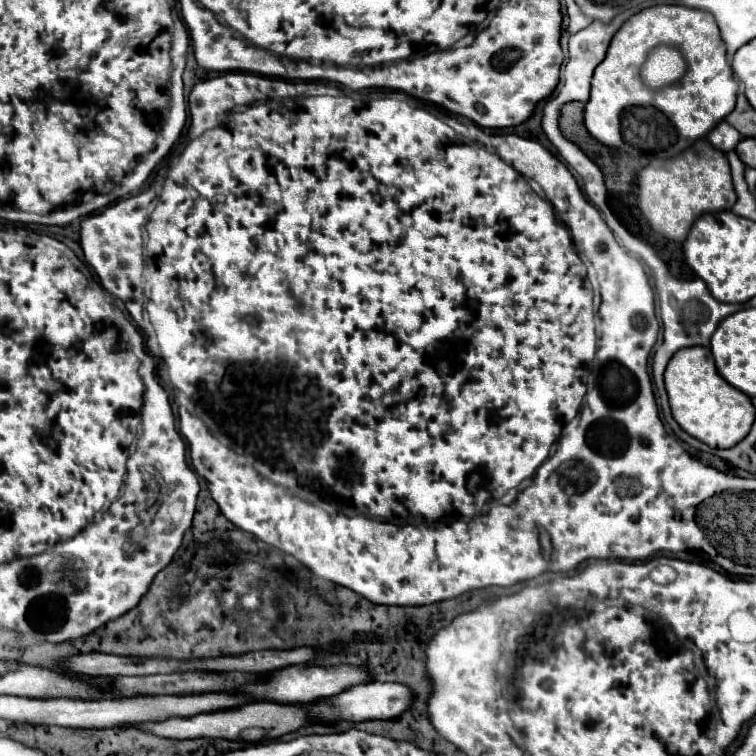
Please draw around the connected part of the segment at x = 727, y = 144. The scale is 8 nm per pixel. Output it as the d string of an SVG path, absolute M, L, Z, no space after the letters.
M719 122L711 132L709 132L709 142L719 148L721 152L729 152L739 144L741 136L739 132L735 132L735 128L731 128L727 122Z

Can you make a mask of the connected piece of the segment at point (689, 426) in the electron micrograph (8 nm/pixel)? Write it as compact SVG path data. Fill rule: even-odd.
M683 348L665 370L665 388L669 392L669 404L677 424L693 438L705 442L711 448L731 448L739 444L751 430L755 420L755 408L751 398L727 384L713 362L709 348Z

